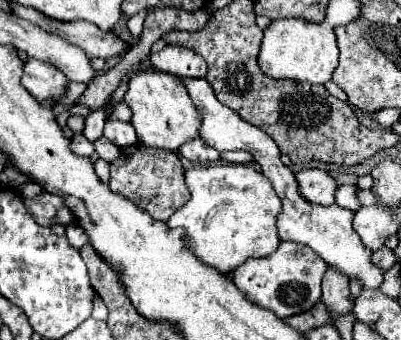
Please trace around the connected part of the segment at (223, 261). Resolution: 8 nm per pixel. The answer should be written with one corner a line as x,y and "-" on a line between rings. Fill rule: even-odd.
198,165
184,171
190,199
168,219
168,227
184,227
190,247
204,263
232,271
248,257
266,257
276,251
280,199
270,181
250,165

